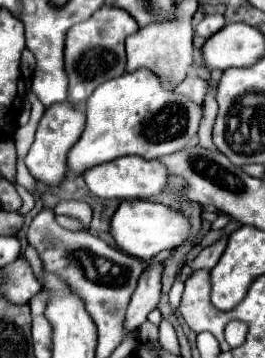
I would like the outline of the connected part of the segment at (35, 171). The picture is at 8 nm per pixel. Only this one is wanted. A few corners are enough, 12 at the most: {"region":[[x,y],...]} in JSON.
{"region":[[69,101],[47,107],[25,157],[29,173],[59,185],[85,113]]}

